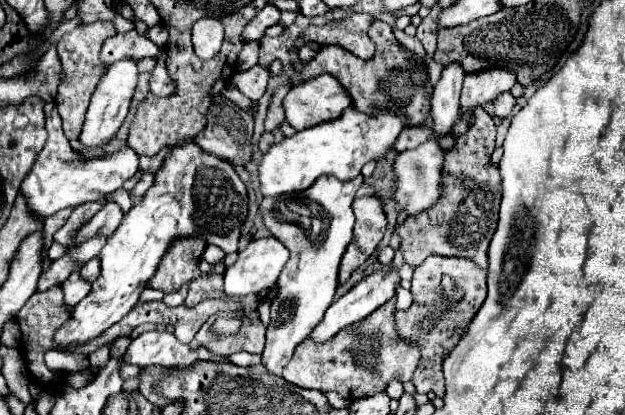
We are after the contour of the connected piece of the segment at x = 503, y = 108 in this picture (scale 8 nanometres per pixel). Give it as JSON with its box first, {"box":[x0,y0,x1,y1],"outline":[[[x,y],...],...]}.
{"box":[494,93,516,119],"outline":[[[500,93],[494,99],[494,113],[496,113],[496,117],[500,117],[500,119],[508,117],[510,111],[512,111],[512,107],[514,107],[514,103],[516,103],[516,99],[510,93]]]}

